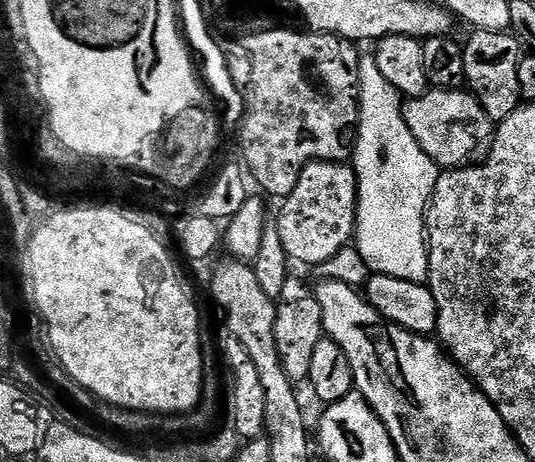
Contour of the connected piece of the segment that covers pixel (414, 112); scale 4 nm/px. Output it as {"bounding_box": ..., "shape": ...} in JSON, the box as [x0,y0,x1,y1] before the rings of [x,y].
{"bounding_box":[402,90,494,169],"shape":[[[429,90],[422,96],[411,97],[402,111],[406,126],[410,126],[410,134],[414,134],[418,146],[422,146],[441,169],[467,165],[479,148],[480,151],[487,149],[492,143],[494,122],[467,90]]]}

